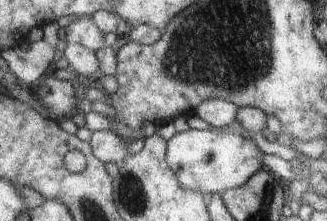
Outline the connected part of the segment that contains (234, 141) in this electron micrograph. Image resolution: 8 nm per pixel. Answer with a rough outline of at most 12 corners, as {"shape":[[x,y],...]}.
{"shape":[[240,131],[176,132],[170,167],[191,192],[222,197],[260,169]]}

